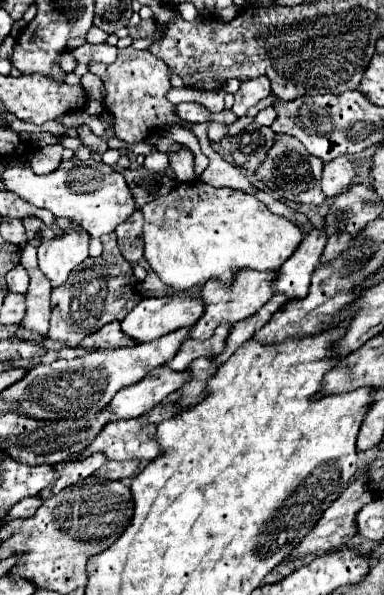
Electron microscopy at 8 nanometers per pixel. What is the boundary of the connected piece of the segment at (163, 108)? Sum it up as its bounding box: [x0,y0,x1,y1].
[90,46,194,144]

